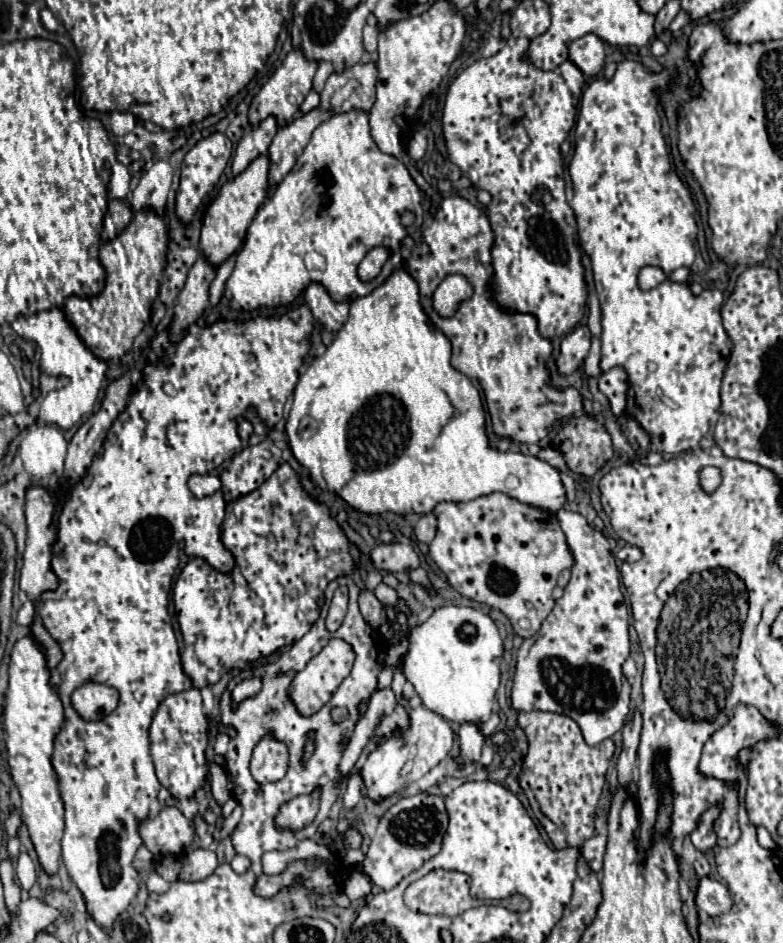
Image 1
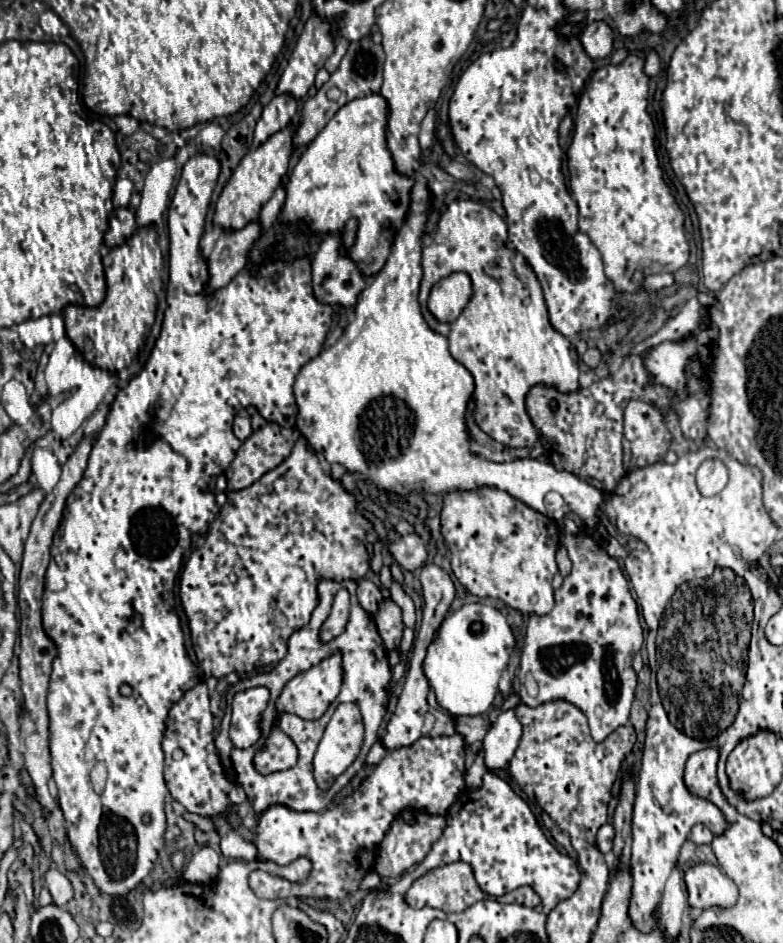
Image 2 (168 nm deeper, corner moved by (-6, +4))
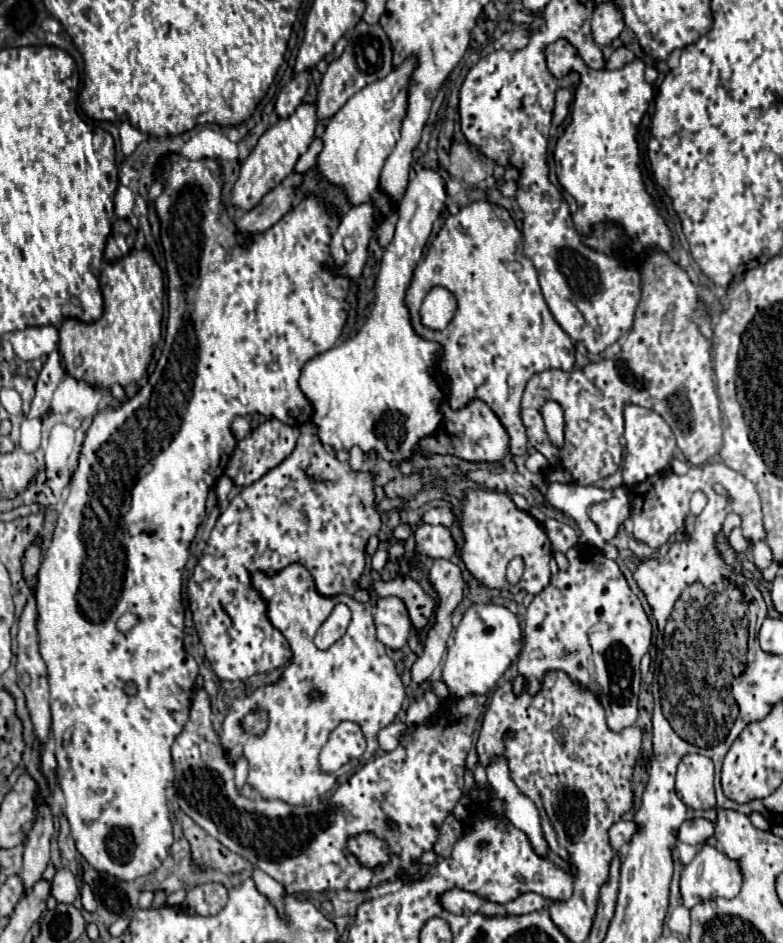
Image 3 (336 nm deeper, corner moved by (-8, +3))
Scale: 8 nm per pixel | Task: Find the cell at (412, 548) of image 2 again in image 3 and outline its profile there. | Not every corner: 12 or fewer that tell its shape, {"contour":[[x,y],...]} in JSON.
{"contour":[[421,524],[417,552],[451,558],[455,540],[445,526]]}

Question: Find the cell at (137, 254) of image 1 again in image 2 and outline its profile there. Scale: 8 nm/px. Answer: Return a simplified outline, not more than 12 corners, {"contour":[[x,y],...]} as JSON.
{"contour":[[139,227],[103,257],[105,301],[67,305],[67,335],[117,373],[155,321],[163,265]]}

